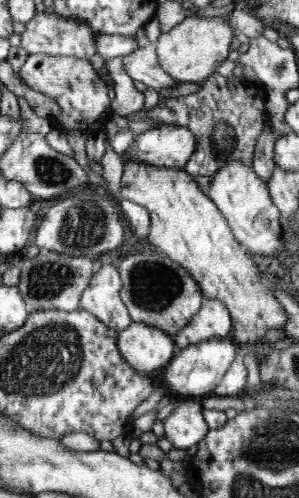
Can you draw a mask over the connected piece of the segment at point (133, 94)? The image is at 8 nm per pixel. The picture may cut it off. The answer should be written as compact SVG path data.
M116 57L106 62L109 68L109 76L114 81L115 98L111 102L111 108L115 114L125 117L138 112L143 108L145 95L135 88L133 78L125 72L125 58Z

